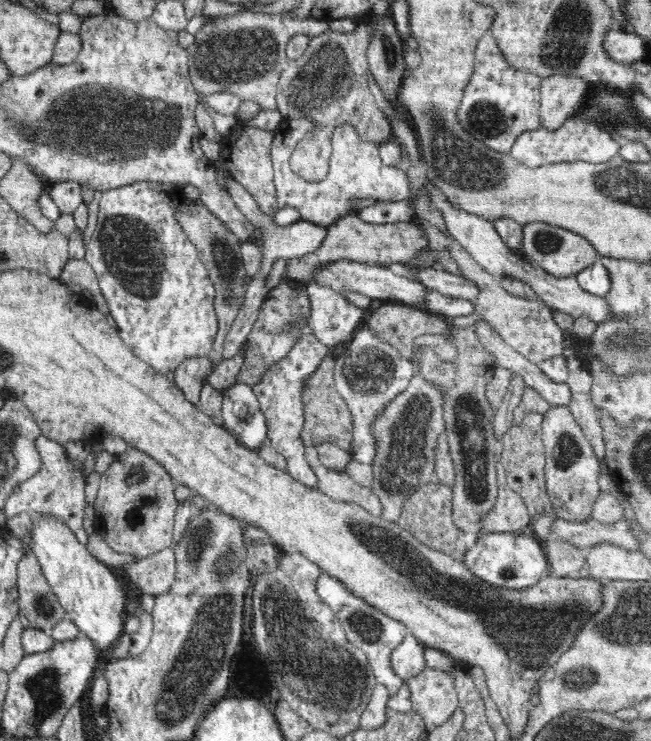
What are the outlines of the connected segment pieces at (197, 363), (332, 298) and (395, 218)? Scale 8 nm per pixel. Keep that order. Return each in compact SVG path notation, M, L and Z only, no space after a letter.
M198 357L194 361L187 359L176 367L174 383L183 392L188 402L199 407L198 402L200 402L204 382L209 380L215 368L208 358Z
M312 280L304 282L304 291L310 297L311 306L311 324L312 331L316 339L330 347L330 350L345 342L351 342L355 336L355 331L361 328L361 325L366 322L366 310L358 308L346 299L342 293L332 290L330 287L320 286Z
M375 201L358 211L362 225L388 226L390 223L406 223L416 216L415 210L404 202Z

